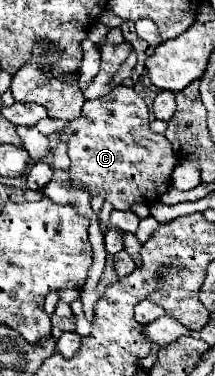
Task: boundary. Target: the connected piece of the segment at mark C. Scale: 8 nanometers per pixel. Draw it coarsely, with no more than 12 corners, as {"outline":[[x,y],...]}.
{"outline":[[129,86],[59,132],[73,186],[155,204],[175,154]]}

